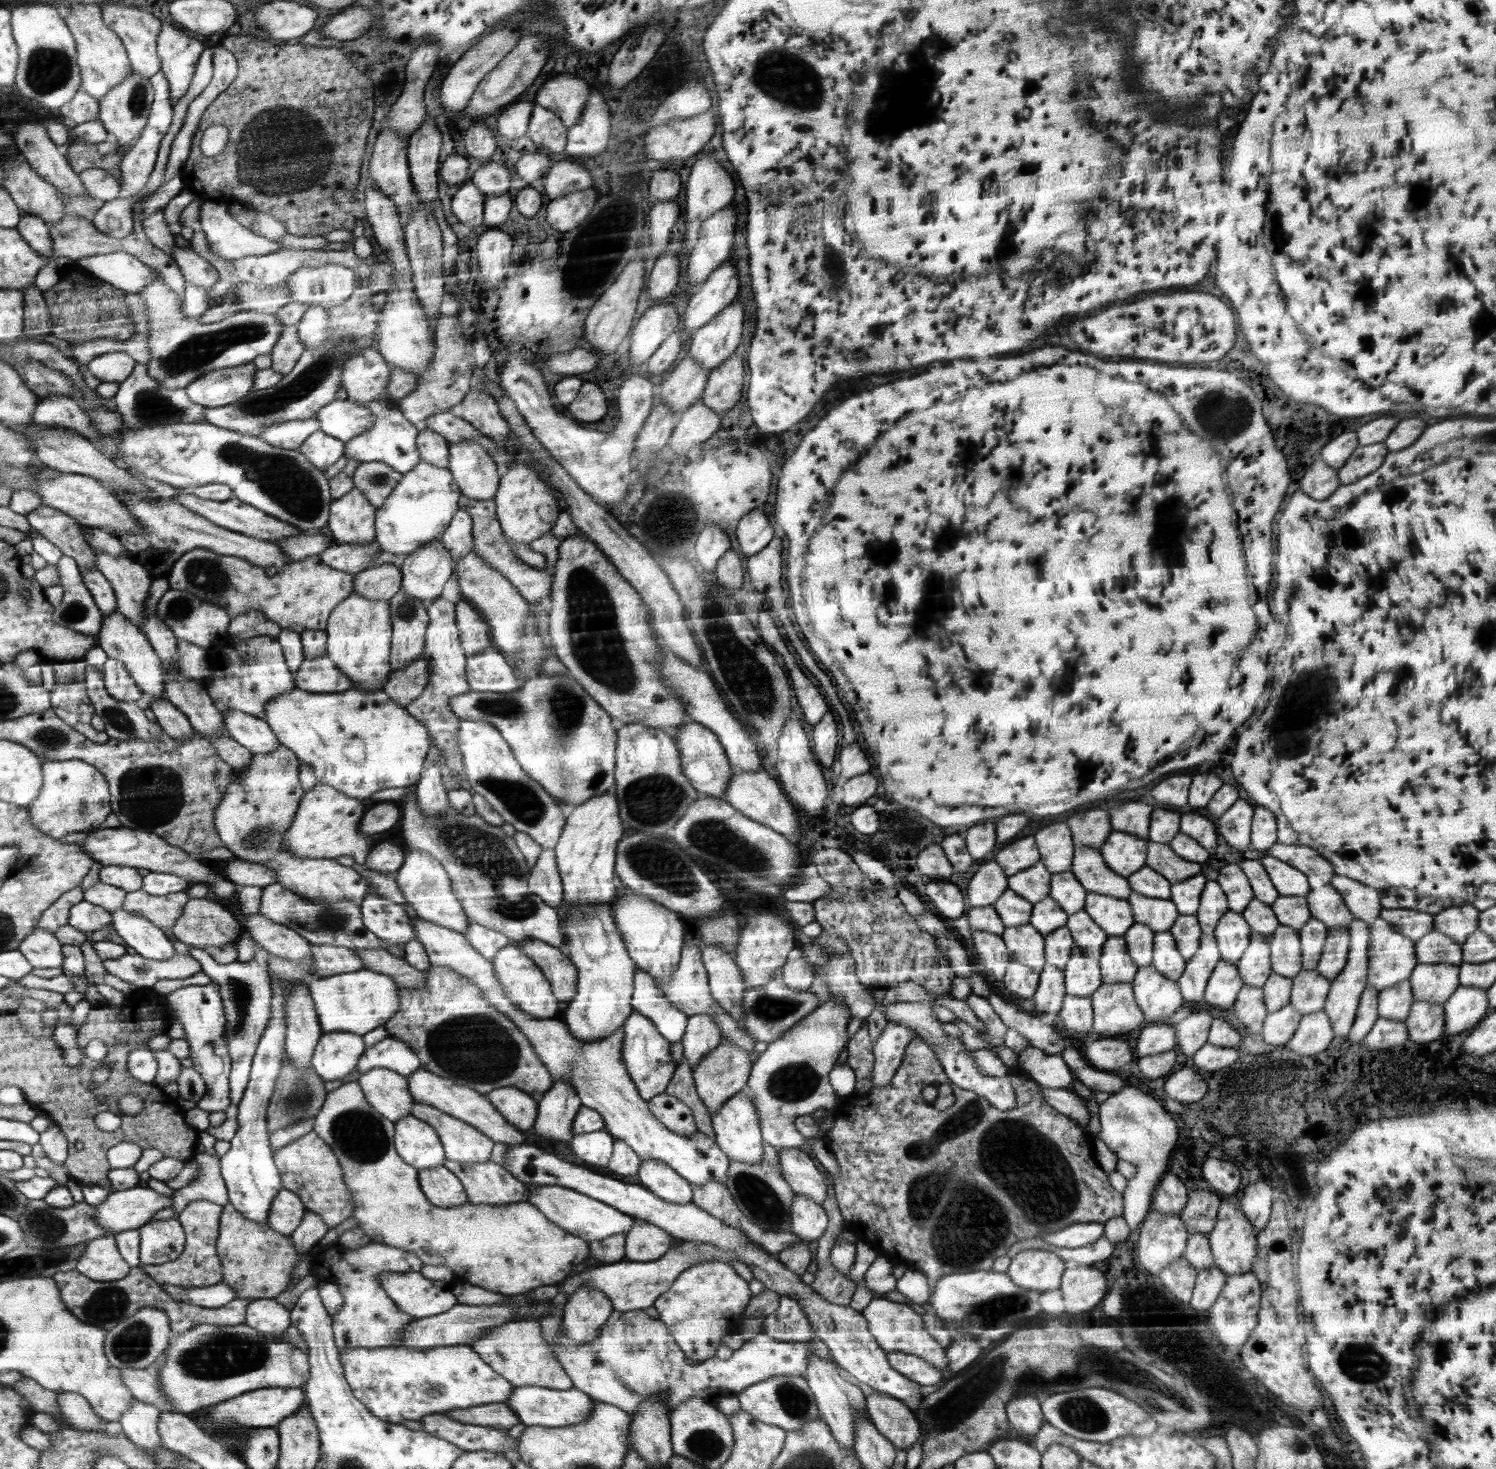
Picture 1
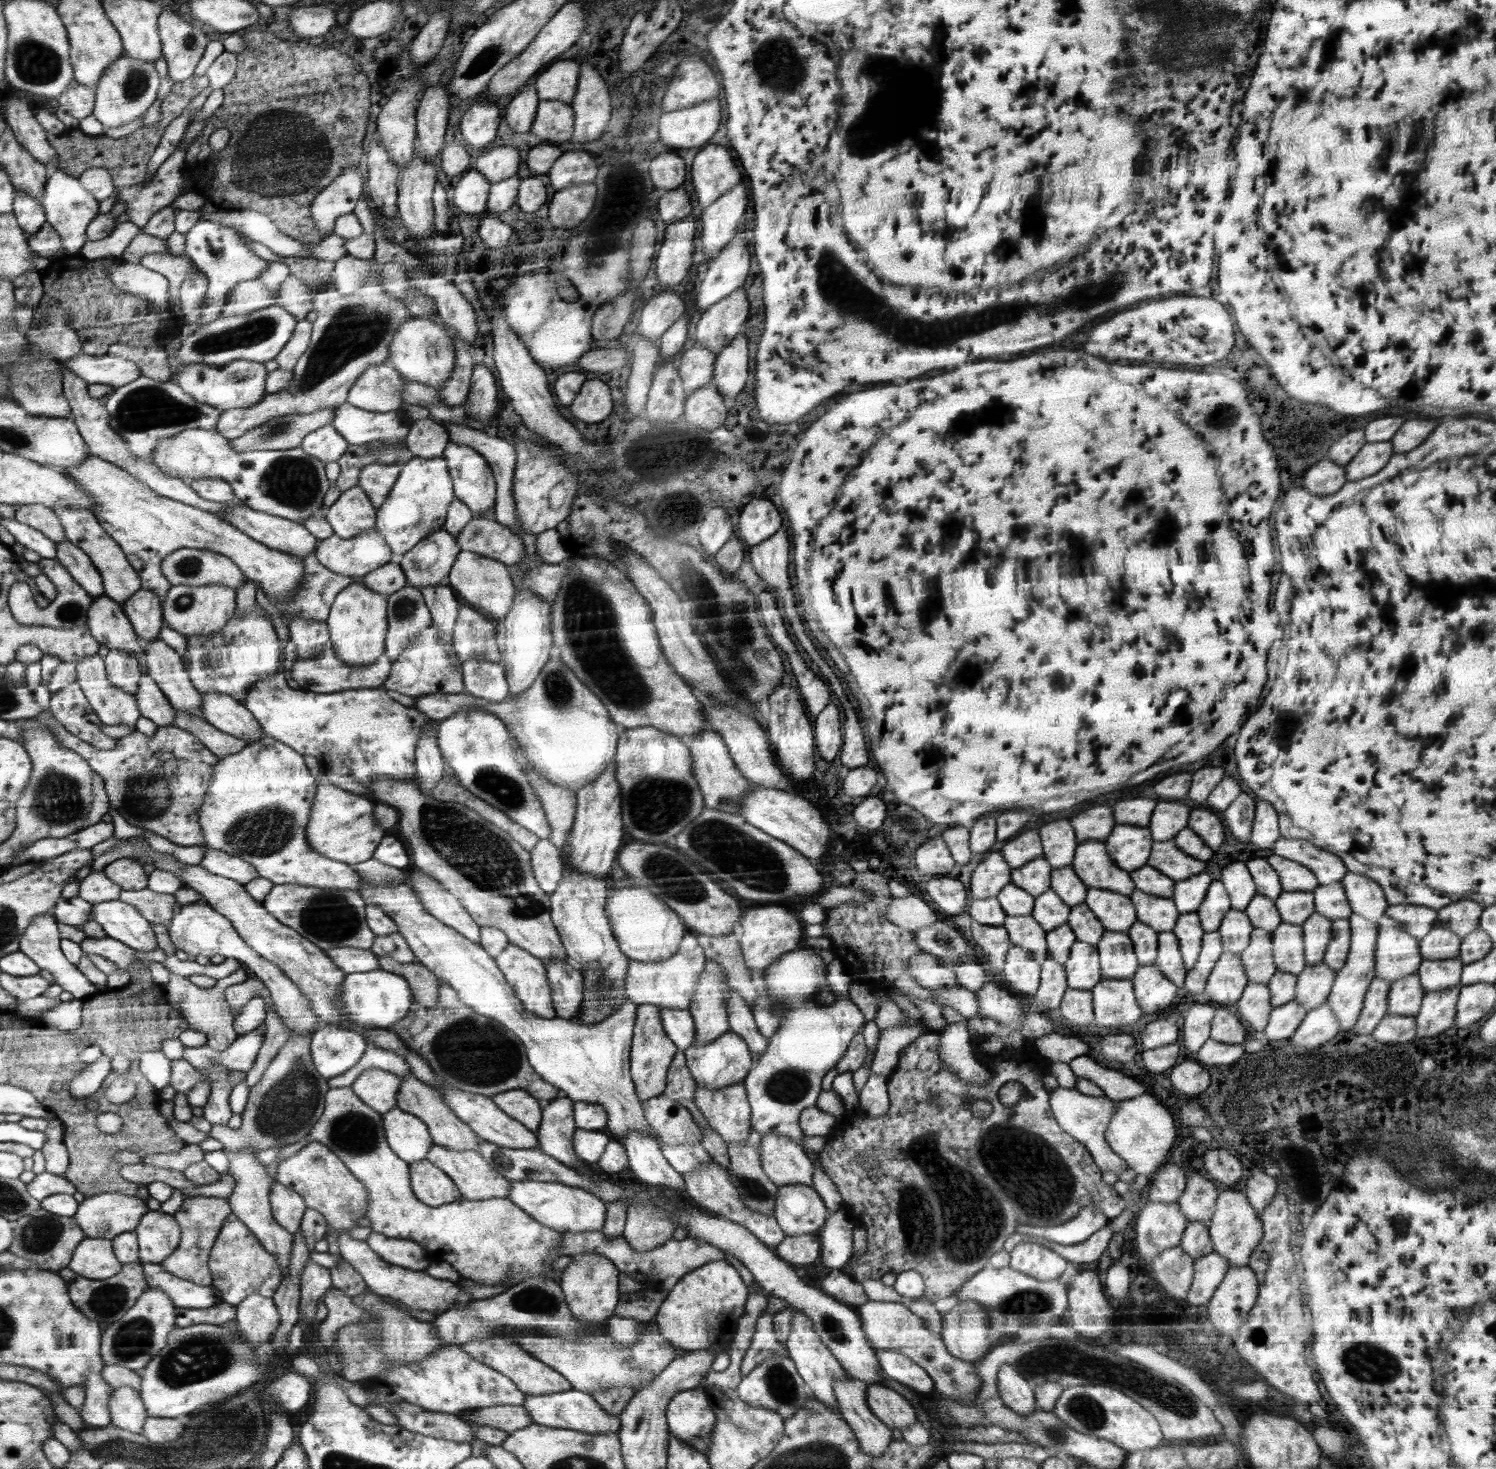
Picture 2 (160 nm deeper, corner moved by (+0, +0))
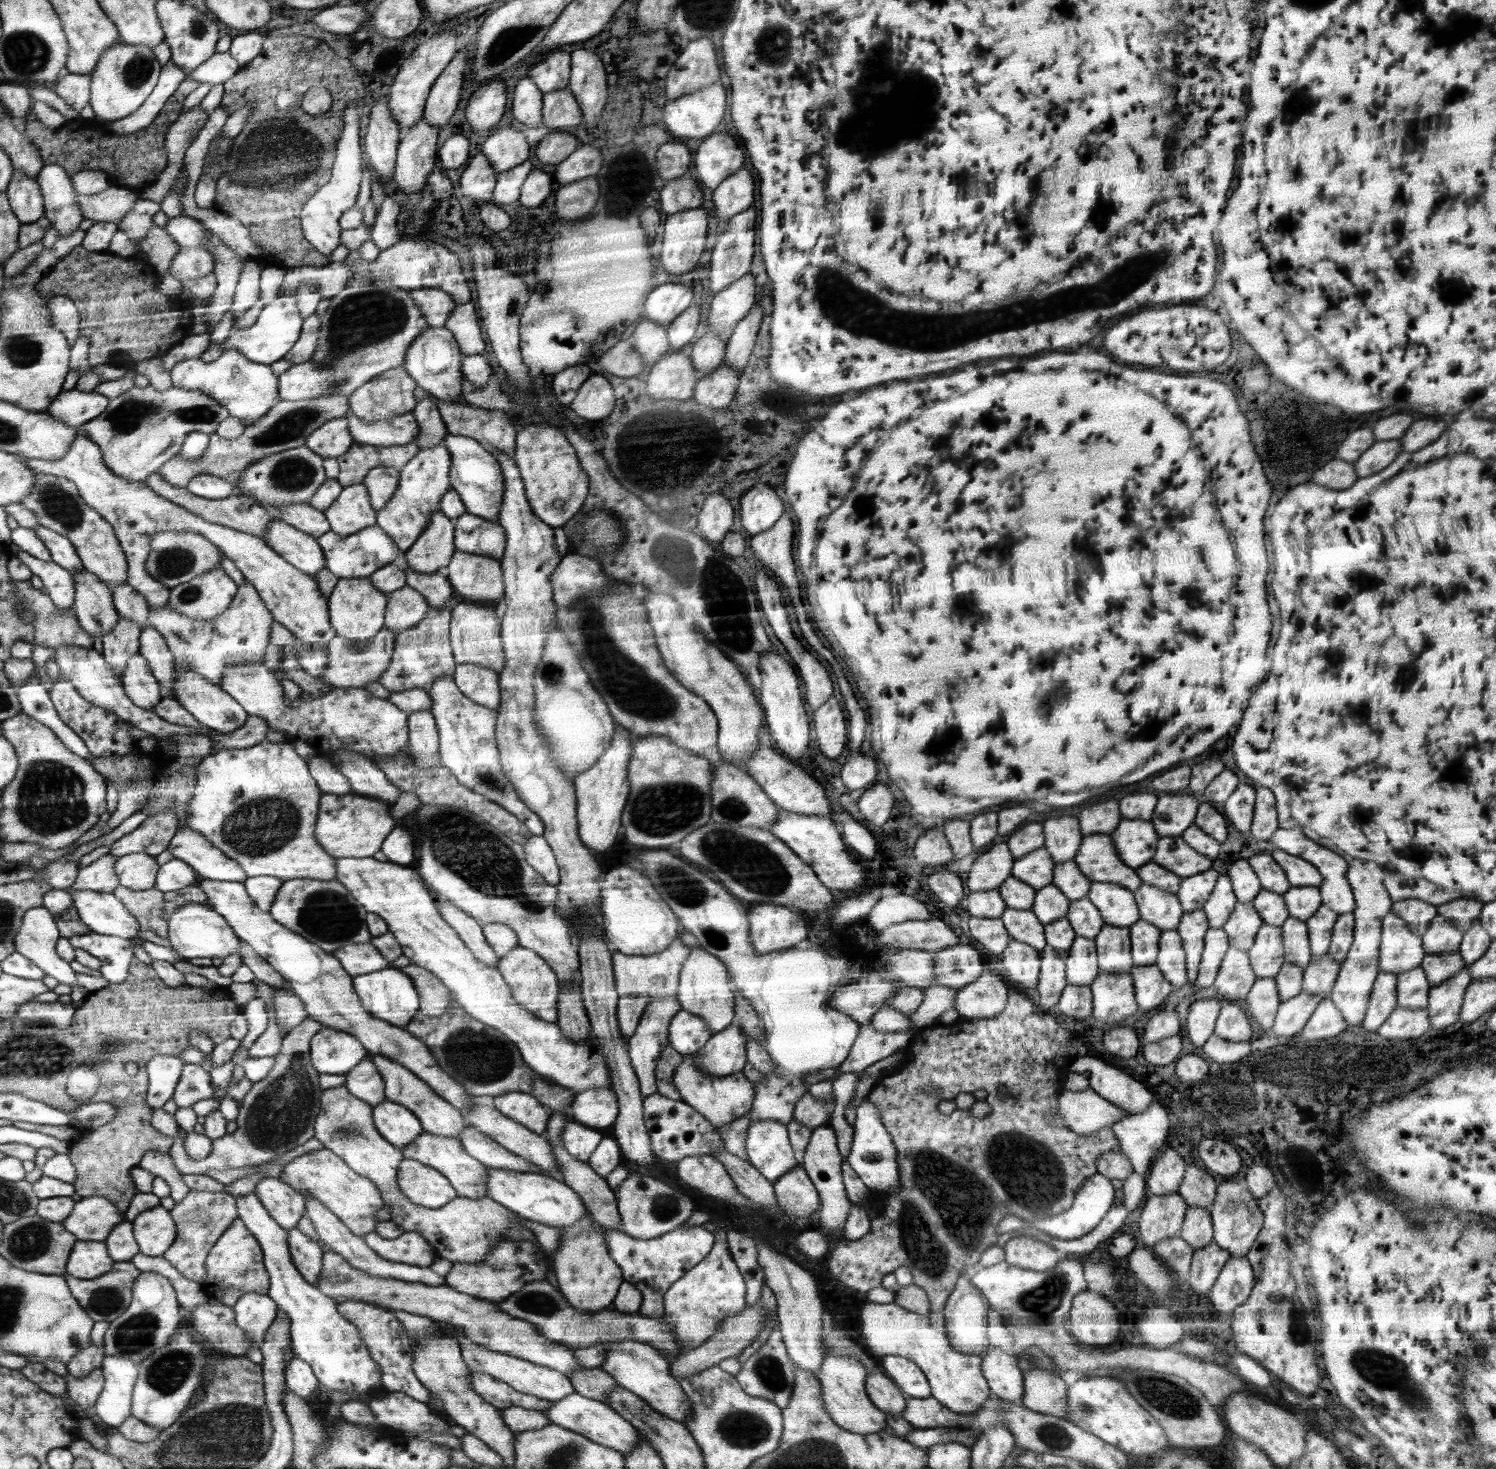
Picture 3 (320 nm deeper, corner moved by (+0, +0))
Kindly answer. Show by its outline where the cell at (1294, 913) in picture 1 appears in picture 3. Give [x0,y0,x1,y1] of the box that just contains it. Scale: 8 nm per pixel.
[1284,887,1321,921]

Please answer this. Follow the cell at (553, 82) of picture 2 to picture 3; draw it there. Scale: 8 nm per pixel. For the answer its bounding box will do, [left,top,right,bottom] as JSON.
[527,49,571,92]

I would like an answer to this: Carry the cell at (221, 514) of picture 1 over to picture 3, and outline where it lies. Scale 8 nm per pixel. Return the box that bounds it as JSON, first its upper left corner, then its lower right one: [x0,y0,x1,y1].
[264,519,326,577]

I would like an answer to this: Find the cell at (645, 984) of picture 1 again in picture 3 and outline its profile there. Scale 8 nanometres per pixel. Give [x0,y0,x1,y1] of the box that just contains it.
[670,1010,712,1055]

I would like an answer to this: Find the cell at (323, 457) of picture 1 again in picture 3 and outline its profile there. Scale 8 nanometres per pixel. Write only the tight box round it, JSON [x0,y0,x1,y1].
[305,415,354,458]

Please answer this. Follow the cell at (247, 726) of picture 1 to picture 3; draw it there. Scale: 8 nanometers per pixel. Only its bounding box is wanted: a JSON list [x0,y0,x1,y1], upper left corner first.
[170,671,250,733]

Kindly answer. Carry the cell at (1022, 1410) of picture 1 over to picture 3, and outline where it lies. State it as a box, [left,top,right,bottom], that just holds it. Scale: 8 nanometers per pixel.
[982,1347,1024,1404]

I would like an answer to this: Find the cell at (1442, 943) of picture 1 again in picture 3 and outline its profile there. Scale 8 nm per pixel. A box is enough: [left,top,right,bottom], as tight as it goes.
[1422,924,1463,954]

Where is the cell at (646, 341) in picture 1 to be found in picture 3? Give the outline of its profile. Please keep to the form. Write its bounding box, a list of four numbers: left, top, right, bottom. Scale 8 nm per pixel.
[642,282,692,325]

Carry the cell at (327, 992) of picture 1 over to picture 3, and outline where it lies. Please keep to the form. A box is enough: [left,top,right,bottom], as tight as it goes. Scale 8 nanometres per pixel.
[353,965,419,1027]

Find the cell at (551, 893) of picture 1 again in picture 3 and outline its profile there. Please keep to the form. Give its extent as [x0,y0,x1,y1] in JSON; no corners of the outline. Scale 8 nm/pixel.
[523,835,559,884]

